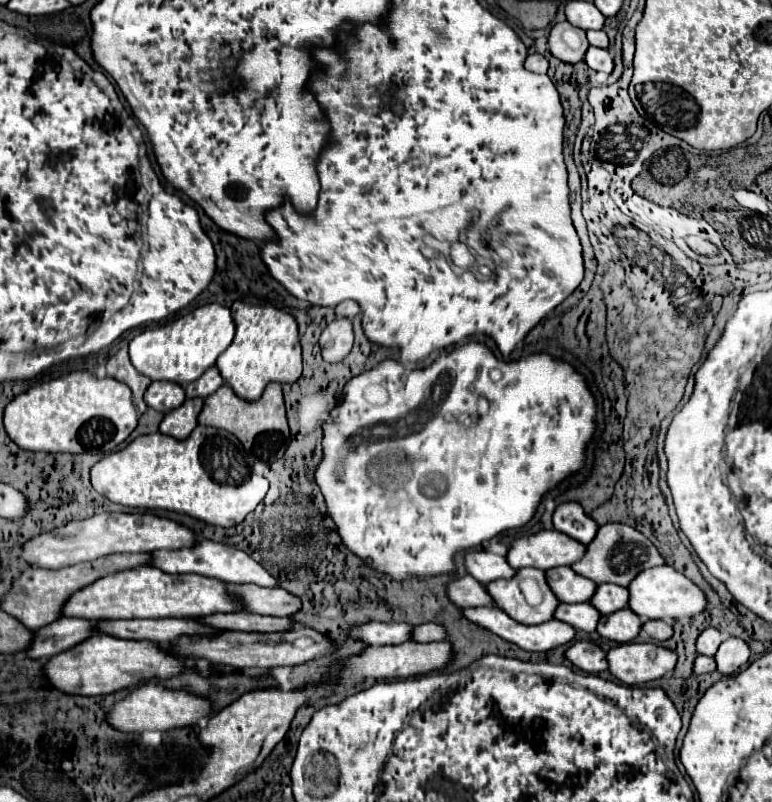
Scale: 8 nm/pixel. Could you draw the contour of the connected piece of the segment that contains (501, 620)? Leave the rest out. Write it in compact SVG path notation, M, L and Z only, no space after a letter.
M494 605L486 607L468 607L462 609L462 615L474 623L480 625L498 637L502 637L508 643L514 643L526 651L548 651L558 645L564 645L574 639L576 631L558 619L544 621L538 625L522 625L514 619L510 619L502 609Z

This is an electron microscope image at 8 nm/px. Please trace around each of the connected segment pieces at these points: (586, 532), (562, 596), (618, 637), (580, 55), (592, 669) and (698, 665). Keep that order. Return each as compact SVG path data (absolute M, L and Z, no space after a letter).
M562 503L556 507L554 515L554 529L560 533L570 535L572 539L588 545L588 541L592 541L592 537L596 535L598 523L594 519L590 519L580 503Z
M570 567L548 569L546 581L562 603L586 603L596 591L596 583L572 573Z
M622 609L616 613L610 613L608 617L600 617L600 625L596 627L598 635L616 641L616 643L628 643L640 633L642 621L632 613L630 609Z
M568 21L556 23L548 37L548 49L556 59L564 63L578 63L584 59L588 49L586 33Z
M588 641L572 643L564 655L572 665L576 665L578 669L586 673L604 673L608 669L606 653L598 645Z
M698 655L694 661L694 675L702 675L702 673L712 673L716 671L716 661L712 657L706 655Z

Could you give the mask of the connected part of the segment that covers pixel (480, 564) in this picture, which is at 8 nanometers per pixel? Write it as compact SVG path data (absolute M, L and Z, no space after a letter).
M468 551L464 555L464 567L468 575L484 585L496 579L510 579L516 573L504 557L490 551Z

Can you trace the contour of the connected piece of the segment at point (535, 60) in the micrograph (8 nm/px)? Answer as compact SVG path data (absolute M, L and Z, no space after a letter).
M532 53L532 55L526 57L524 67L526 67L528 71L532 71L532 73L546 73L546 71L548 71L548 61L546 61L546 57L542 57L540 53Z

